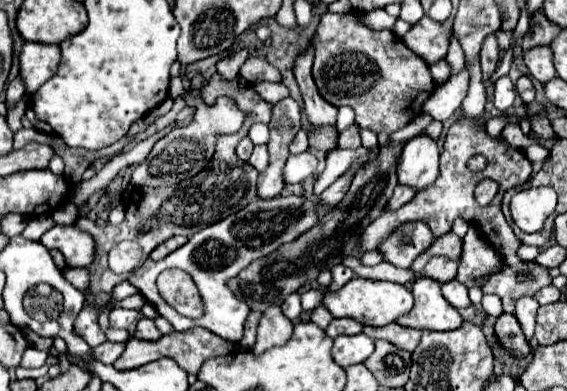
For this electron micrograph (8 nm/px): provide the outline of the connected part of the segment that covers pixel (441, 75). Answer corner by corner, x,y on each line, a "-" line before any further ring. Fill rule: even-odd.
445,60
429,64
429,70
431,70
431,74
435,76
435,82
445,82
445,80
449,78
449,66
447,66

